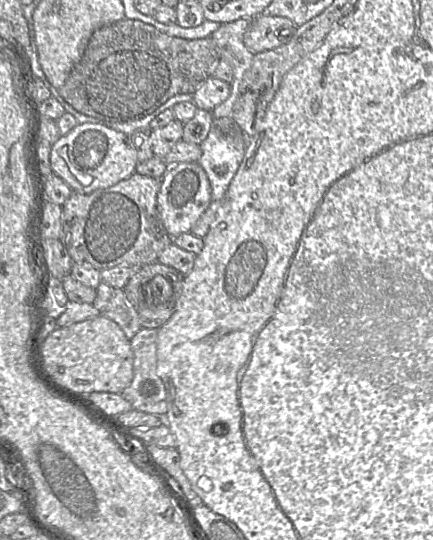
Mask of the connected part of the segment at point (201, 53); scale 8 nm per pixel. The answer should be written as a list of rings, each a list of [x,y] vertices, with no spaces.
[[[125,17],[92,34],[84,55],[58,91],[84,115],[116,123],[134,122],[153,113],[173,96],[193,95],[212,76],[217,61],[211,37],[173,37]]]

